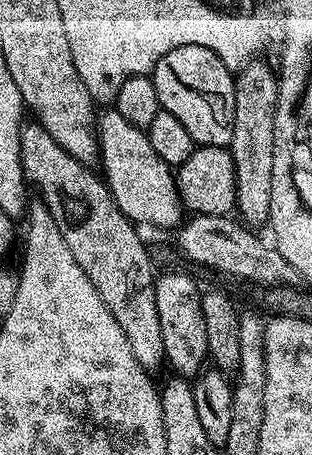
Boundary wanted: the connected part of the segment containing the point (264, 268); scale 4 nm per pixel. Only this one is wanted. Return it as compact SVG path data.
M193 215L176 228L175 234L178 249L191 262L201 267L210 267L213 271L222 271L225 275L250 279L255 285L264 285L265 277L269 280L269 273L273 275L273 263L269 267L269 253L275 253L277 248L266 240L264 243L259 236L252 235L248 230L252 231L229 215Z

